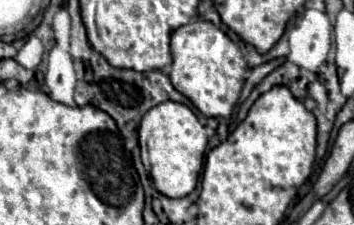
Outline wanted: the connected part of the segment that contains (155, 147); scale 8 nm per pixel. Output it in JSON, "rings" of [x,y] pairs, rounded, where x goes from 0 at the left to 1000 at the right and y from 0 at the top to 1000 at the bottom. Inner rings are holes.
{"rings":[[[469,449],[429,476],[390,564],[390,631],[401,724],[432,822],[469,876],[525,876],[559,813],[588,644],[585,569],[559,538],[548,493],[514,458]]]}

